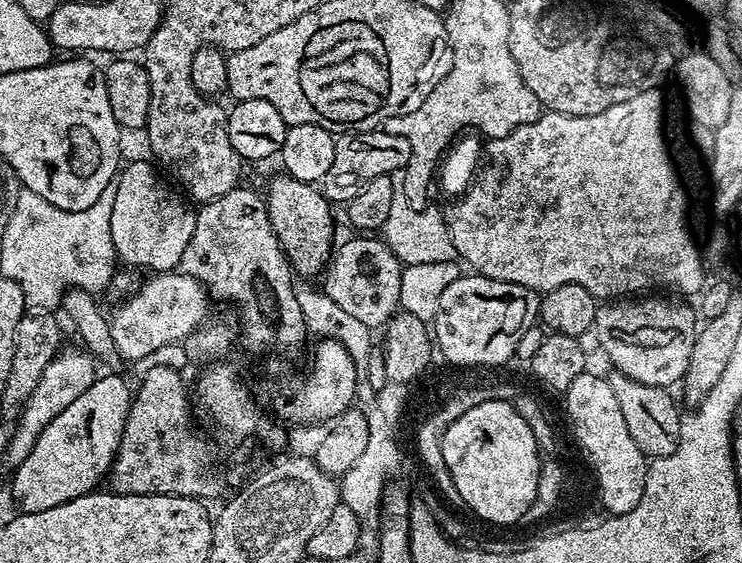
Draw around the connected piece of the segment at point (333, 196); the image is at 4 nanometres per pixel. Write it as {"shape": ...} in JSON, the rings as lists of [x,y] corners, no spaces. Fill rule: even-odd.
{"shape":[[[383,130],[371,132],[350,132],[341,135],[336,141],[334,163],[326,170],[322,181],[322,191],[329,202],[347,202],[358,194],[366,182],[379,176],[392,176],[399,173],[410,158],[410,142],[406,138],[395,136]]]}

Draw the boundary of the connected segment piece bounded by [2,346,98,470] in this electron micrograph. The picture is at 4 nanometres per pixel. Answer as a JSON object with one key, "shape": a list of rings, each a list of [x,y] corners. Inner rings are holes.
{"shape":[[[80,346],[67,348],[56,353],[50,366],[46,366],[38,386],[34,386],[34,394],[30,394],[30,398],[22,405],[20,421],[15,421],[10,442],[2,450],[9,469],[14,470],[19,464],[26,462],[30,450],[34,450],[34,442],[38,442],[38,434],[42,434],[42,430],[46,430],[46,426],[54,422],[54,418],[58,418],[58,414],[62,414],[62,410],[70,406],[70,402],[74,402],[81,394],[86,394],[86,390],[90,390],[90,386],[98,378],[96,357]]]}

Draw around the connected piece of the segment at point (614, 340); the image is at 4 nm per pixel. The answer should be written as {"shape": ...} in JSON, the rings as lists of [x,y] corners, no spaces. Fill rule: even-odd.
{"shape":[[[652,296],[642,304],[628,302],[626,306],[620,302],[605,303],[597,307],[594,325],[594,337],[608,355],[613,369],[632,381],[658,388],[670,388],[681,381],[689,368],[698,331],[698,316],[693,307],[672,304],[664,299]],[[674,335],[676,346],[669,346]]]}

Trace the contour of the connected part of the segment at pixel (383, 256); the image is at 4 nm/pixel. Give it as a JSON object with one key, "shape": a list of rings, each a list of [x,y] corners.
{"shape":[[[360,234],[357,240],[348,240],[333,251],[326,269],[328,281],[322,285],[329,298],[342,306],[351,317],[358,318],[371,330],[387,325],[400,308],[399,290],[402,287],[402,263],[383,239],[371,240],[371,235]]]}

